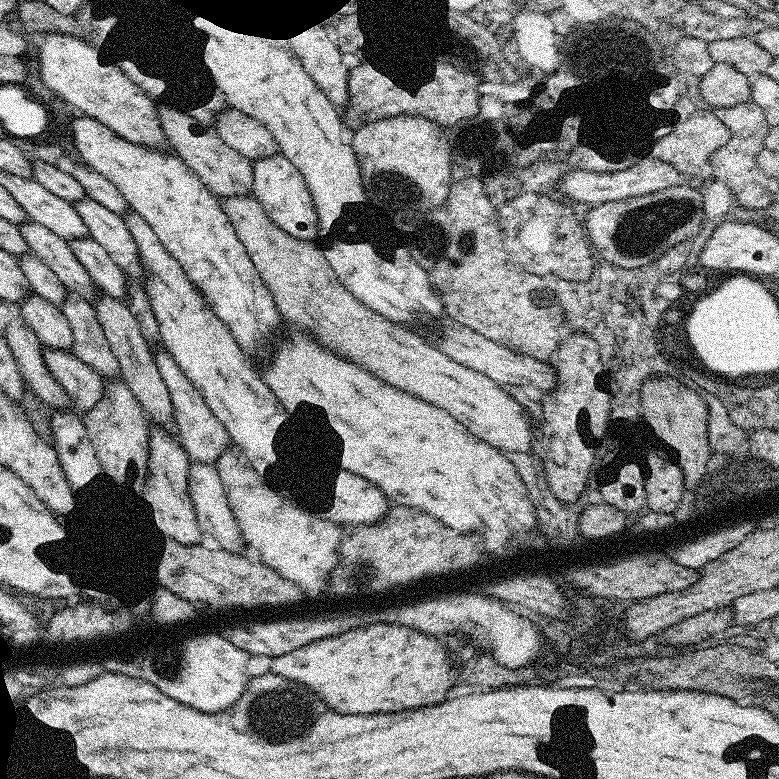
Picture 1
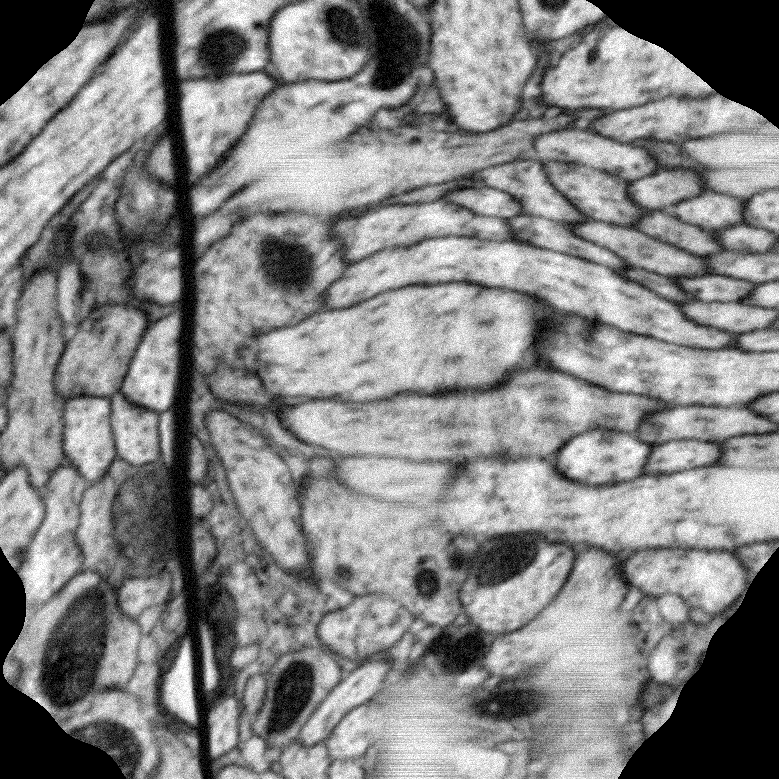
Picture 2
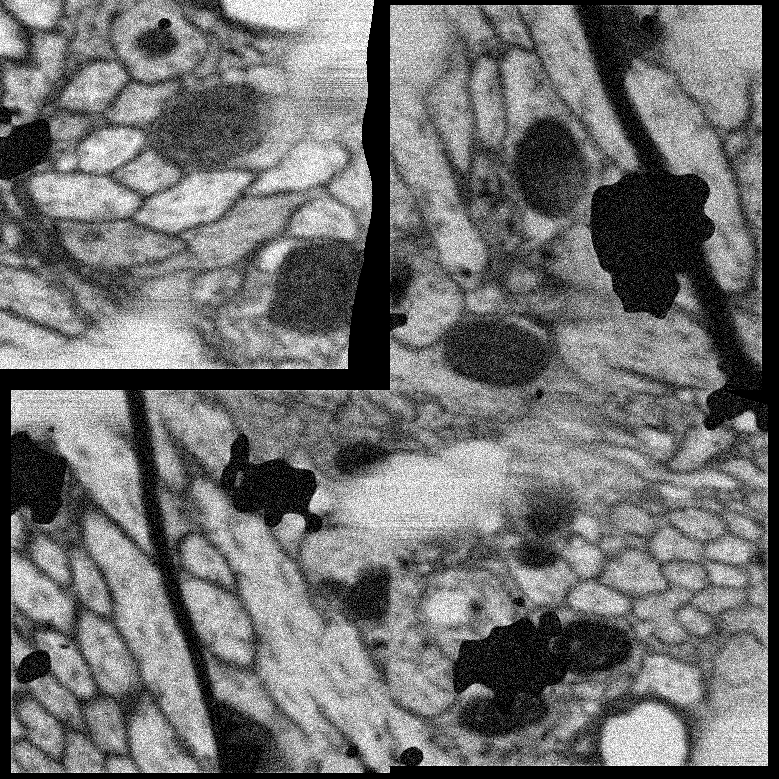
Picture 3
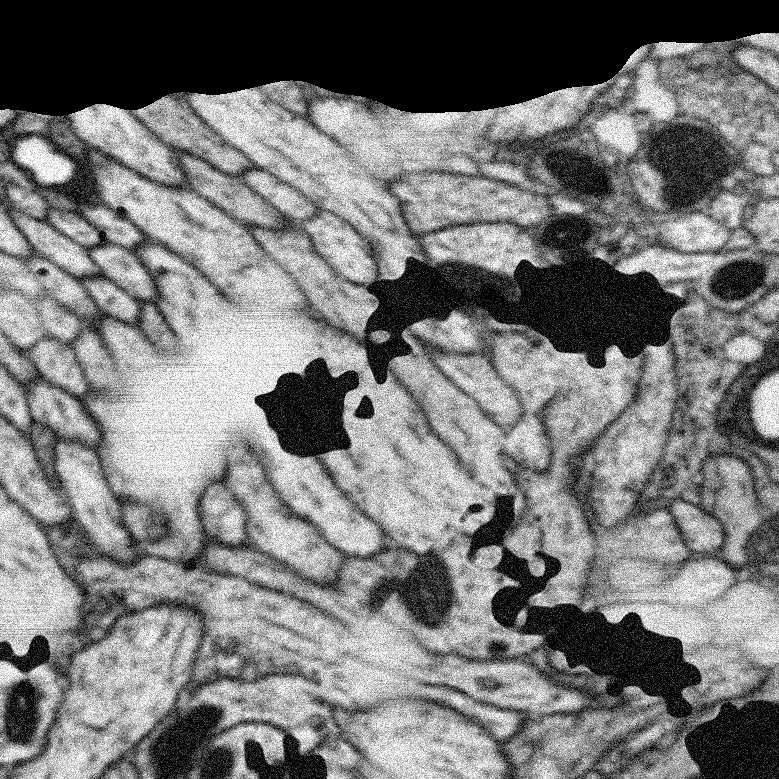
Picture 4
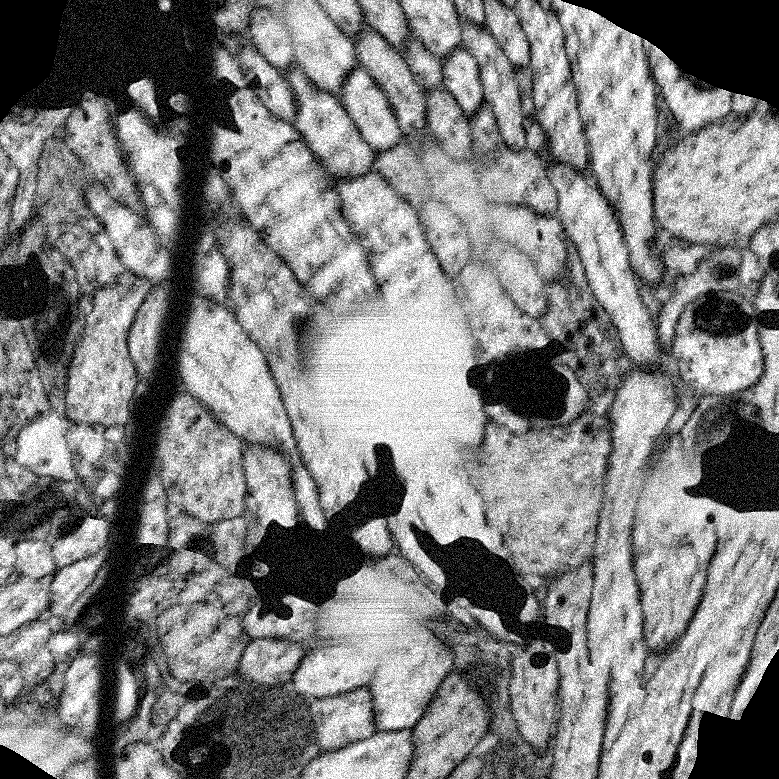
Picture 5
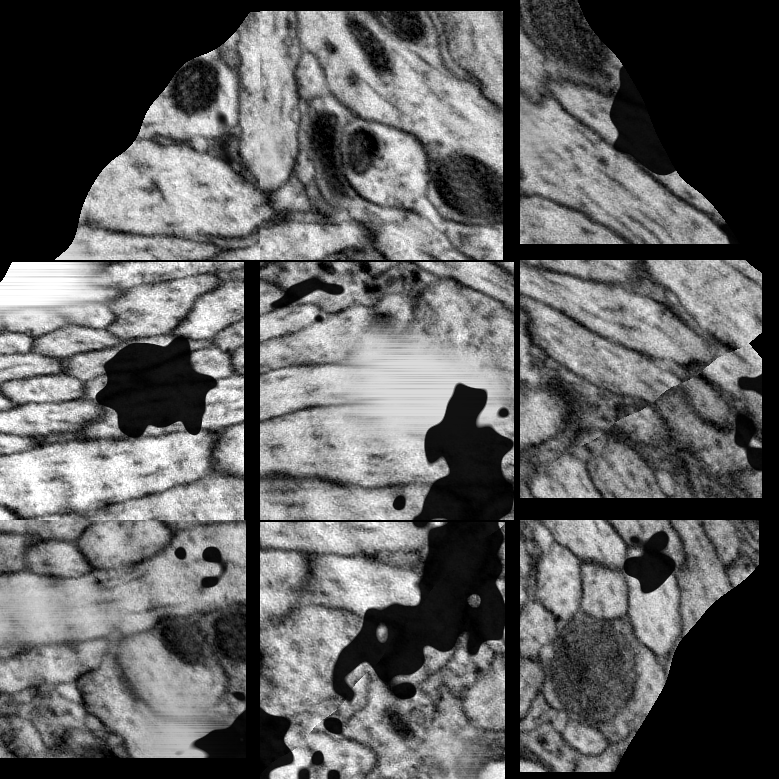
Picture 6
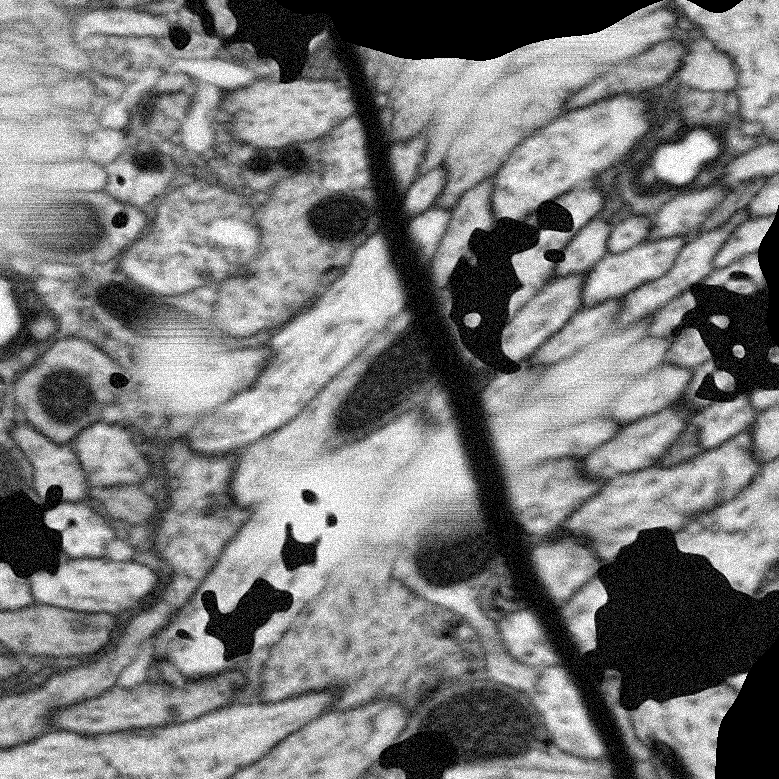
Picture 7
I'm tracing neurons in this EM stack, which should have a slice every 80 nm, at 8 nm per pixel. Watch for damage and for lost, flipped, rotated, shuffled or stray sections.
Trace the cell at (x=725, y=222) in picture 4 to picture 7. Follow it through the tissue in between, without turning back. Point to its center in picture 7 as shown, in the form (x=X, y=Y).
(x=105, y=144)

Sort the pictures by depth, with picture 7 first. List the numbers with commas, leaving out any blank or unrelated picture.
7, 3, 5, 6, 1, 2, 4

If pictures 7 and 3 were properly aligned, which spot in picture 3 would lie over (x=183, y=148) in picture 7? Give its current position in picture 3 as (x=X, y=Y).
(x=496, y=530)

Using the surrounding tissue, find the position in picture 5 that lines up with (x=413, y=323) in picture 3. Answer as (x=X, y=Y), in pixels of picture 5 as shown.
(x=741, y=356)

